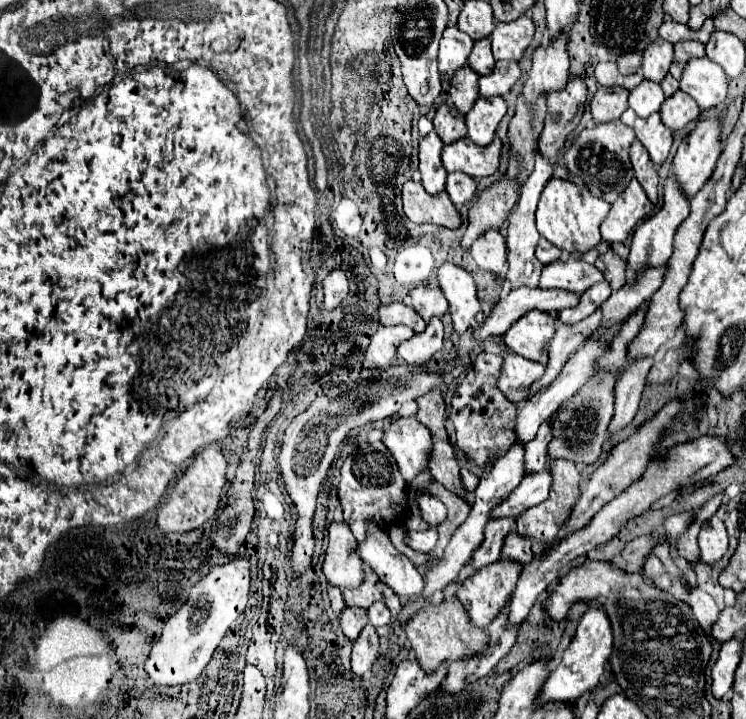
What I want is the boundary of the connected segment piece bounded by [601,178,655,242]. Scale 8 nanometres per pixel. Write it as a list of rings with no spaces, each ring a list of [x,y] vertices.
[[[633,178],[631,184],[619,194],[613,202],[611,212],[601,224],[601,236],[607,242],[625,242],[625,238],[633,232],[637,222],[647,218],[653,212],[653,202],[647,198],[641,184]]]

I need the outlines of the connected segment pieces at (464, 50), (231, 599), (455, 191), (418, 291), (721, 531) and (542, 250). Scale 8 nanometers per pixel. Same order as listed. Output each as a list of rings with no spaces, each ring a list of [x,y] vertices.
[[[445,28],[439,42],[439,72],[453,76],[461,66],[467,64],[467,58],[473,50],[473,38],[469,38],[459,28]]]
[[[237,556],[227,564],[211,566],[209,574],[201,578],[187,598],[187,602],[177,610],[163,626],[161,640],[153,646],[145,670],[155,684],[175,686],[187,684],[199,678],[203,668],[209,664],[221,638],[227,634],[229,626],[245,612],[251,588],[251,560],[247,556]]]
[[[453,172],[447,176],[447,194],[449,198],[457,204],[457,206],[463,206],[463,204],[471,204],[477,196],[477,184],[471,176],[467,174],[461,174],[461,172]]]
[[[419,286],[411,290],[409,296],[413,300],[415,310],[425,322],[431,322],[433,318],[443,318],[449,312],[449,302],[437,286]]]
[[[713,516],[699,534],[699,550],[701,550],[701,560],[707,564],[713,564],[723,558],[727,552],[727,530],[723,526],[723,520]]]
[[[545,238],[539,240],[539,246],[537,246],[537,258],[543,262],[543,264],[551,264],[555,260],[559,260],[561,256],[561,250],[557,246],[553,246],[551,242],[547,242]]]

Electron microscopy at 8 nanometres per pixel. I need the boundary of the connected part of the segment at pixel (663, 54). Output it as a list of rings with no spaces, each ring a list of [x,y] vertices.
[[[657,38],[657,42],[649,44],[649,50],[645,50],[641,70],[647,80],[661,84],[671,64],[673,64],[673,44]]]

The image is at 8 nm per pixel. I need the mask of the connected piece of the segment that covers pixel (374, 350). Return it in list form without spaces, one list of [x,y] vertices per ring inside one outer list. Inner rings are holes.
[[[381,326],[373,336],[371,336],[371,344],[367,348],[365,354],[365,362],[363,366],[373,370],[373,368],[387,368],[395,362],[395,354],[397,354],[397,346],[409,338],[413,338],[415,332],[407,326],[391,326],[385,328]]]

